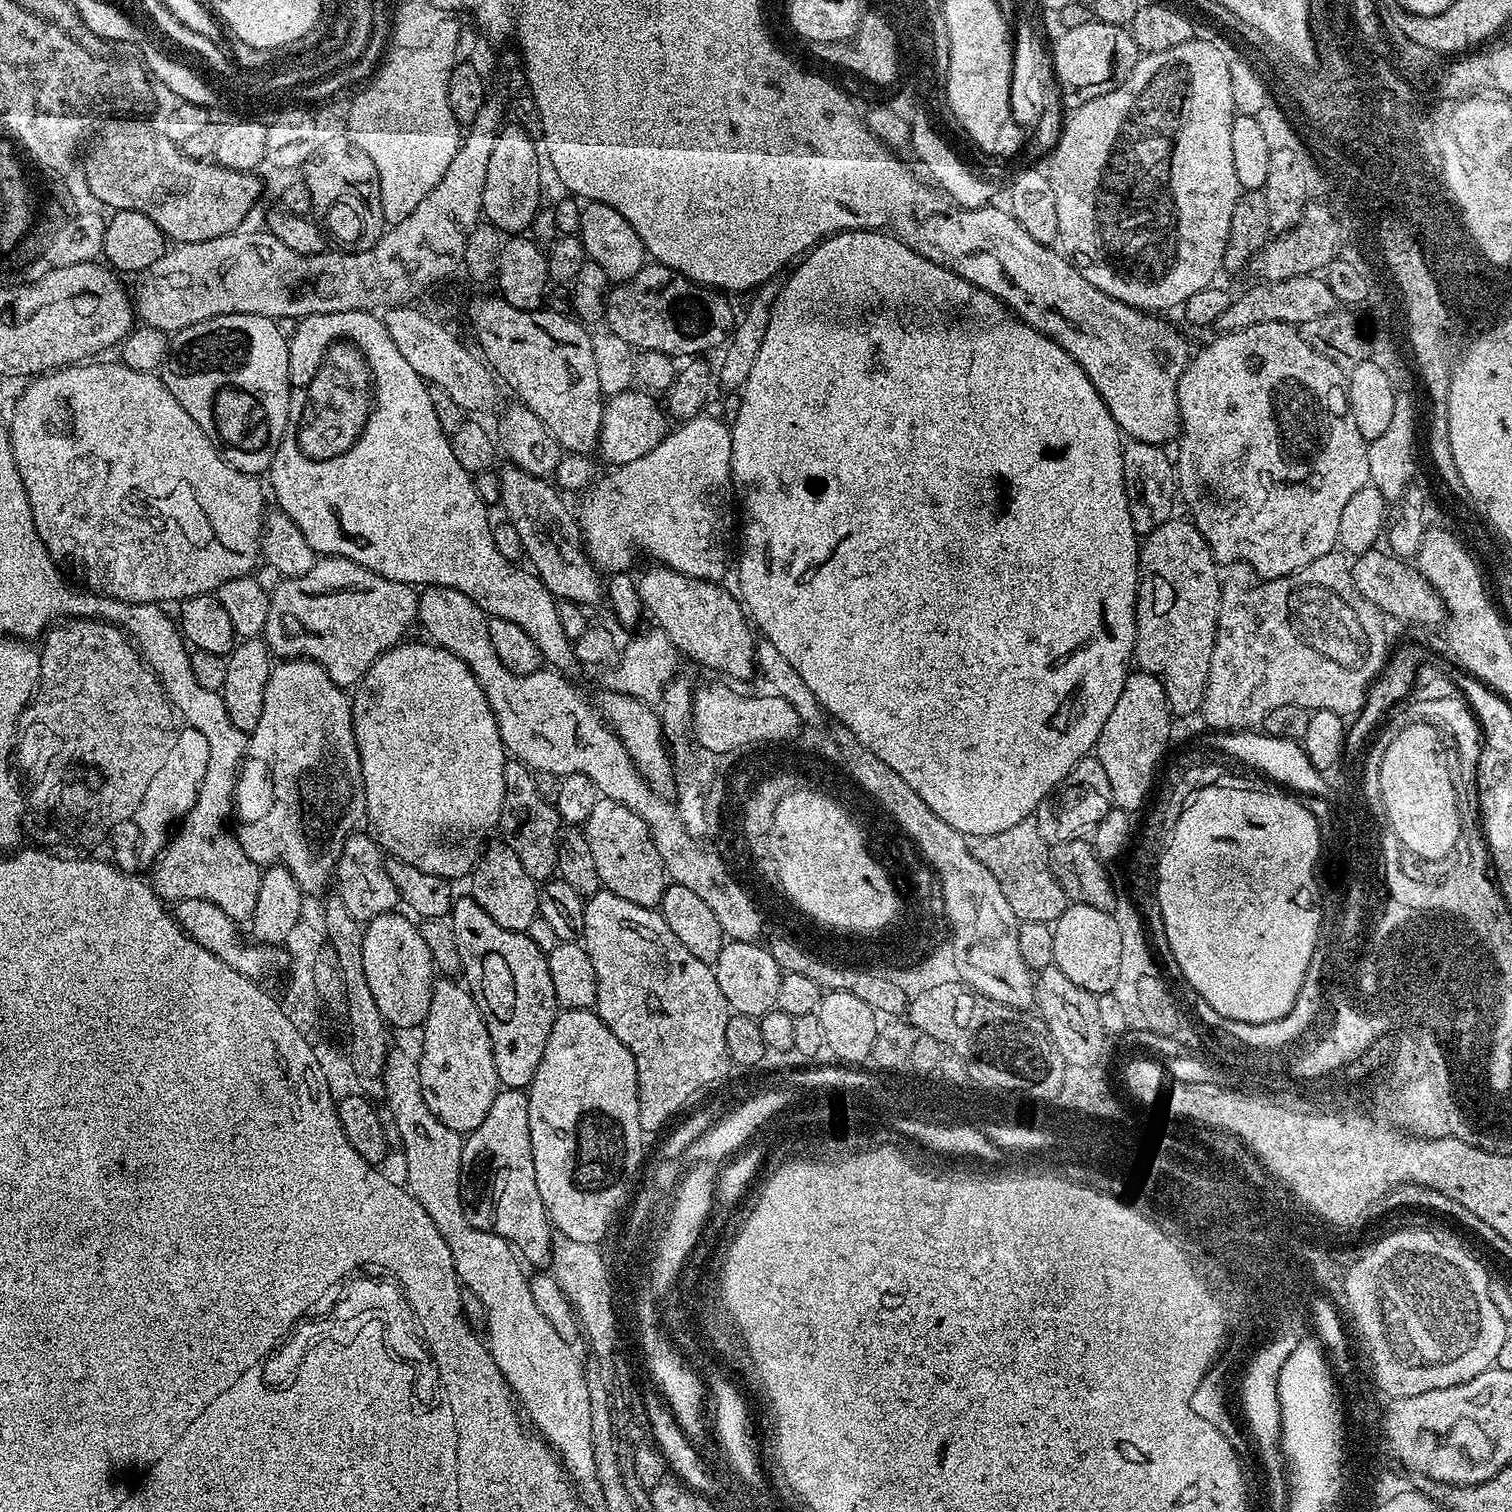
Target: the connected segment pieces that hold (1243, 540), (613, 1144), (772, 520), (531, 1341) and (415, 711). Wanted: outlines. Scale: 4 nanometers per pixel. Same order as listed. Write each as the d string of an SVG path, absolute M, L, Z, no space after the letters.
M1262 322L1258 326L1250 326L1243 328L1237 332L1225 332L1217 335L1217 340L1213 344L1208 344L1200 353L1193 355L1189 359L1188 364L1182 369L1178 378L1178 386L1176 393L1178 394L1178 410L1180 411L1180 435L1175 441L1174 447L1174 467L1176 470L1176 479L1178 481L1178 496L1188 507L1187 515L1190 517L1196 528L1204 535L1204 540L1210 546L1212 555L1220 562L1235 562L1238 564L1249 564L1252 567L1253 573L1260 580L1273 580L1274 578L1282 578L1289 576L1292 572L1302 570L1306 566L1310 566L1310 562L1314 562L1314 558L1322 558L1322 554L1333 551L1337 547L1338 522L1341 521L1342 510L1345 509L1346 502L1354 494L1358 493L1364 485L1369 483L1368 475L1370 474L1370 462L1368 461L1368 446L1369 441L1362 438L1362 434L1358 434L1358 425L1354 422L1354 414L1350 414L1350 406L1348 405L1348 390L1346 387L1346 372L1345 369L1339 368L1334 362L1330 362L1330 358L1326 358L1322 354L1318 354L1318 350L1311 348L1302 338L1299 327L1283 324L1282 322Z
M570 1008L557 1015L554 1026L550 1030L550 1038L546 1038L546 1050L542 1050L542 1062L538 1062L538 1074L534 1074L532 1083L528 1085L526 1091L530 1106L530 1146L534 1154L534 1178L538 1178L538 1194L542 1194L542 1206L546 1206L548 1219L552 1221L553 1229L567 1238L572 1238L576 1242L600 1244L612 1224L612 1219L619 1214L620 1207L622 1212L625 1205L629 1203L634 1185L646 1164L646 1155L644 1156L646 1134L642 1130L642 1122L638 1122L640 1099L634 1058L630 1050L626 1050L626 1046L622 1046L622 1042L614 1038L610 1026L606 1026L606 1022L602 1022L602 1018L597 1016L595 1011L587 1008Z
M853 230L853 231L850 231L850 232L837 232L837 233L836 233L836 235L835 235L835 236L830 236L830 237L828 237L828 239L827 239L827 240L822 240L822 241L820 241L820 243L819 243L819 244L817 244L817 245L816 245L816 247L815 247L815 248L813 248L813 249L812 249L812 251L811 251L811 252L809 252L809 253L807 253L807 255L805 255L805 256L804 256L804 257L803 257L803 259L801 259L801 260L800 260L800 261L799 261L799 263L797 263L797 264L796 264L796 265L795 265L795 267L793 267L793 268L792 268L792 269L791 269L791 271L789 271L789 272L788 272L788 273L787 273L787 276L788 276L788 281L786 281L786 282L785 282L785 281L783 281L783 283L781 283L781 284L780 284L780 292L779 292L779 294L777 294L777 296L776 296L776 300L775 300L775 302L774 302L774 303L772 303L772 309L771 309L771 310L770 310L770 326L766 326L766 340L764 340L764 341L763 341L763 342L762 342L762 346L758 346L758 347L757 347L757 348L756 348L756 349L757 349L757 350L758 350L758 358L754 358L754 366L753 366L753 367L752 367L752 368L751 368L751 369L750 369L750 378L746 378L746 382L745 382L745 383L744 383L744 386L743 386L743 388L741 388L741 389L739 389L739 392L738 392L738 393L739 393L739 394L740 394L740 396L741 396L741 402L742 402L742 406L741 406L741 407L739 407L739 417L738 417L738 422L734 422L734 424L733 424L733 425L732 425L732 427L731 427L731 430L732 430L732 483L733 483L733 485L734 485L734 488L735 488L735 491L736 491L736 492L737 492L737 493L738 493L738 500L739 500L739 503L740 503L740 500L741 500L741 502L742 502L742 503L744 503L744 516L743 516L743 512L742 512L742 528L743 528L743 524L744 524L744 537L742 537L742 538L741 538L741 540L740 540L740 537L739 537L739 540L738 540L738 560L739 560L739 556L740 556L740 565L738 565L738 566L737 566L737 568L736 568L736 565L735 565L735 568L734 568L734 576L735 576L735 572L736 572L736 576L737 576L737 578L738 578L738 579L740 579L740 592L739 592L739 591L738 591L738 596L739 596L739 599L740 599L740 600L741 600L741 601L742 601L742 603L743 603L743 605L744 605L744 607L745 607L745 609L746 609L746 612L747 612L747 615L748 615L748 616L749 616L749 617L750 617L750 620L751 620L751 623L752 623L752 624L753 624L753 625L755 625L755 627L756 627L756 628L757 628L757 629L758 629L758 632L759 632L759 635L760 635L760 636L761 636L761 637L763 637L763 639L765 639L765 640L769 640L769 641L770 641L770 642L774 642L774 646L775 646L775 647L776 647L776 648L777 648L777 649L778 649L778 650L779 650L779 651L780 651L780 653L782 653L782 658L786 658L786 662L790 662L790 666L794 666L794 670L798 670L798 675L800 675L800 677L801 677L801 678L802 678L802 682L806 682L806 686L810 686L810 694L814 694L814 698L818 698L818 702L819 702L819 703L820 703L820 706L821 706L821 708L823 708L823 709L824 709L824 711L825 711L825 713L827 713L827 715L828 715L828 716L829 716L829 717L831 717L831 719L832 719L832 720L833 720L833 721L835 721L835 723L838 723L838 724L841 724L841 725L842 725L842 726L846 726L846 730L850 730L850 731L851 731L851 732L853 732L853 733L854 733L854 738L858 738L858 742L862 742L862 746L866 746L866 750L870 750L870 751L871 751L871 752L873 752L873 753L874 753L874 754L878 754L878 758L882 758L882 762L886 762L886 766L890 766L890 770L894 770L894 771L895 771L895 772L896 772L896 773L897 773L897 774L898 774L898 775L899 775L899 776L900 776L900 777L901 777L901 778L902 778L902 779L904 779L904 780L905 780L905 781L906 781L906 783L908 783L908 784L909 784L909 786L910 786L910 790L914 790L914 794L918 794L918 798L919 798L919 799L920 799L920 800L921 800L921 801L922 801L922 802L926 802L926 806L930 806L930 810L934 810L934 811L935 811L935 812L936 812L936 813L937 813L937 814L938 814L938 818L942 818L942 822L950 822L950 826L954 826L954 830L958 830L958 831L959 831L959 832L963 832L963 833L964 833L964 835L965 835L965 836L967 836L967 837L969 837L969 838L979 838L979 837L982 837L982 836L989 836L989 835L990 835L990 834L998 834L998 833L999 833L999 832L1001 832L1001 831L1002 831L1002 830L1010 830L1010 826L1018 826L1018 822L1022 822L1022 821L1023 821L1023 820L1026 820L1026 819L1029 819L1029 817L1031 817L1031 816L1032 816L1032 815L1033 815L1033 813L1035 813L1035 810L1036 810L1036 807L1037 807L1037 806L1038 806L1038 802L1039 802L1039 801L1040 801L1040 797L1041 797L1041 796L1044 796L1044 795L1046 795L1046 793L1048 793L1048 790L1049 790L1049 789L1050 789L1050 788L1052 788L1052 787L1054 787L1054 786L1055 786L1055 784L1056 784L1056 781L1057 781L1057 780L1061 780L1061 778L1062 778L1062 777L1064 777L1064 773L1066 773L1066 772L1069 772L1069 771L1070 771L1070 769L1071 769L1071 768L1072 768L1072 767L1073 767L1073 766L1075 766L1075 765L1076 765L1076 764L1077 764L1077 762L1078 762L1078 761L1080 761L1080 759L1081 759L1081 758L1082 758L1082 757L1084 757L1084 756L1086 756L1086 755L1089 755L1089 753L1091 753L1091 752L1092 752L1092 751L1093 751L1093 749L1095 749L1095 747L1096 747L1096 743L1097 743L1097 742L1098 742L1098 734L1102 734L1102 726L1106 726L1106 718L1110 718L1110 714L1111 714L1111 713L1112 713L1112 712L1113 712L1113 710L1114 710L1114 706L1115 706L1115 705L1116 705L1116 703L1117 703L1117 702L1118 702L1118 694L1122 694L1122 684L1124 684L1124 683L1125 683L1125 682L1126 682L1126 678L1127 678L1127 677L1128 677L1128 673L1129 673L1129 671L1130 671L1130 665L1131 665L1131 664L1132 664L1132 663L1133 663L1133 660L1134 660L1134 653L1135 653L1135 650L1136 650L1136 587L1137 587L1137 586L1138 586L1138 585L1139 585L1139 584L1140 584L1140 546L1139 546L1139 543L1138 543L1138 537L1137 537L1137 534L1136 534L1136 531L1135 531L1135 530L1134 530L1134 526L1133 526L1133 525L1132 525L1132 523L1131 523L1131 522L1130 522L1130 506L1129 506L1129 505L1128 505L1128 499L1127 499L1127 498L1126 498L1126 494L1125 494L1125 493L1124 493L1124 467L1123 467L1123 466L1122 466L1122 458L1123 458L1123 457L1124 457L1124 444L1123 444L1123 443L1122 443L1122 433L1121 433L1121 430L1120 430L1120 427L1118 427L1118 425L1117 425L1117 424L1116 424L1116 423L1115 423L1115 422L1114 422L1114 418L1113 418L1113 417L1112 417L1112 415L1111 415L1111 414L1110 414L1110 410L1109 410L1109 409L1108 409L1108 407L1106 407L1106 406L1105 406L1105 405L1104 405L1104 403L1103 403L1103 402L1102 402L1102 398L1101 398L1101 397L1100 397L1100 395L1099 395L1099 394L1098 394L1098 390L1096 390L1096 389L1095 389L1095 388L1094 388L1094 382L1090 382L1090 378L1089 378L1089 377L1088 377L1088 375L1086 375L1086 374L1085 374L1085 372L1084 372L1084 371L1083 371L1083 370L1082 370L1082 366L1081 366L1081 365L1080 365L1080 364L1079 364L1079 363L1078 363L1078 362L1074 362L1074 358L1070 358L1070 354L1066 354L1066 350L1062 350L1062 346L1058 346L1058 342L1057 342L1057 341L1056 341L1056 340L1051 340L1051 339L1050 339L1050 338L1049 338L1049 337L1048 337L1048 336L1043 336L1043 335L1042 335L1042 334L1041 334L1041 333L1040 333L1040 332L1039 332L1039 331L1038 331L1038 330L1037 330L1037 328L1033 328L1033 327L1032 327L1032 325L1031 325L1031 324L1027 324L1027 322L1026 322L1026 321L1024 321L1024 320L1021 320L1021 319L1020 319L1020 317L1019 317L1019 316L1017 316L1017 315L1016 315L1016 313L1015 313L1015 312L1013 312L1013 311L1012 311L1012 309L1011 309L1011 308L1007 308L1007 307L1006 307L1006 305L1004 305L1004 303L1003 303L1003 302L1001 302L1001 301L1000 301L1000 300L998 300L998 299L996 299L996 297L995 297L995 296L993 296L993 295L992 295L992 293L991 293L991 292L987 292L987 291L986 291L986 290L982 290L982 289L981 289L981 288L980 288L980 287L978 287L978 286L977 286L977 285L976 285L976 284L971 284L971 283L970 283L970 282L966 282L966 278L962 278L962 277L961 277L961 276L959 276L959 275L958 275L958 274L954 274L954 273L953 273L953 272L951 272L951 271L950 271L950 270L946 270L946 269L945 269L945 268L944 268L944 266L943 266L943 264L935 264L935 263L934 263L934 262L930 262L930 261L929 261L929 260L927 260L927 259L926 259L926 258L925 258L925 256L923 256L923 255L922 255L922 254L918 254L918 253L917 253L917 252L915 252L915 250L913 250L913 249L912 249L912 245L911 245L911 244L903 244L903 243L902 243L902 242L901 242L901 241L900 241L900 240L897 240L897 239L896 239L896 237L895 237L895 236L893 236L893 235L891 235L891 234L889 234L889 233L888 233L888 232L887 232L887 231L884 231L884 230Z
M396 1050L389 1051L387 1058L384 1059L384 1100L386 1105L394 1114L394 1121L398 1122L399 1133L402 1136L404 1147L402 1149L402 1156L404 1156L404 1168L408 1171L408 1180L406 1179L406 1187L409 1192L415 1196L418 1202L424 1204L426 1214L432 1215L434 1218L434 1226L441 1228L441 1231L448 1237L448 1245L450 1246L450 1254L454 1256L454 1266L460 1281L465 1285L470 1286L470 1290L474 1294L478 1294L478 1298L482 1298L482 1306L486 1306L486 1314L488 1315L488 1327L486 1329L486 1343L488 1351L491 1352L494 1362L498 1366L498 1370L502 1372L506 1378L506 1382L512 1387L512 1395L516 1397L519 1407L522 1409L523 1415L530 1421L531 1427L535 1429L539 1435L544 1437L547 1444L555 1450L560 1458L569 1477L574 1481L574 1487L578 1493L578 1499L585 1509L596 1508L596 1510L603 1509L604 1499L602 1498L602 1486L598 1486L598 1478L596 1477L596 1467L594 1466L594 1446L590 1442L590 1394L588 1393L588 1378L586 1375L586 1368L583 1364L581 1357L575 1356L572 1352L562 1350L558 1346L555 1334L550 1334L548 1323L541 1319L540 1312L534 1310L532 1300L532 1293L528 1292L529 1277L520 1271L520 1264L522 1260L519 1255L514 1251L511 1244L507 1243L498 1234L489 1233L486 1230L478 1230L472 1228L470 1222L466 1222L466 1214L464 1213L464 1200L458 1194L458 1175L460 1167L462 1166L462 1150L464 1149L464 1142L461 1133L450 1130L450 1126L442 1124L438 1117L432 1113L430 1106L426 1106L426 1102L422 1098L422 1086L420 1085L420 1066L415 1059L412 1060L404 1052L396 1052Z
M401 642L395 648L384 652L370 666L370 670L360 681L357 696L351 697L352 701L352 725L354 726L354 738L358 742L358 754L362 762L362 782L364 783L364 810L367 823L372 823L371 835L377 844L393 860L410 862L410 866L418 866L418 870L426 870L426 874L441 876L446 881L456 882L459 876L467 877L475 868L480 856L489 843L488 835L500 823L500 811L502 810L502 794L504 793L504 779L502 770L506 759L506 749L498 722L494 718L494 710L490 710L490 702L486 702L486 694L482 686L478 686L478 678L470 674L470 666L462 662L450 650L440 647L438 644L423 642L424 644L408 644Z

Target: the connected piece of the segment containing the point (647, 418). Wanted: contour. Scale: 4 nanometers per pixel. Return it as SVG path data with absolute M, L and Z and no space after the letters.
M636 388L609 397L605 401L600 427L598 453L612 466L629 464L664 440L670 428L665 409L655 401L651 393Z

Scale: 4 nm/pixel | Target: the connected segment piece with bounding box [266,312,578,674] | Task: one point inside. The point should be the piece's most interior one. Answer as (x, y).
(365, 470)

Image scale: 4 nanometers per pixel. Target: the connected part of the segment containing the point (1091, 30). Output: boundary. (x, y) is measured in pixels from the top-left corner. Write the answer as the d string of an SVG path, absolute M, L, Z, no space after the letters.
M1089 22L1065 28L1059 34L1056 45L1051 45L1050 55L1060 84L1063 107L1068 110L1113 92L1128 77L1130 70L1134 70L1142 55L1127 27Z

